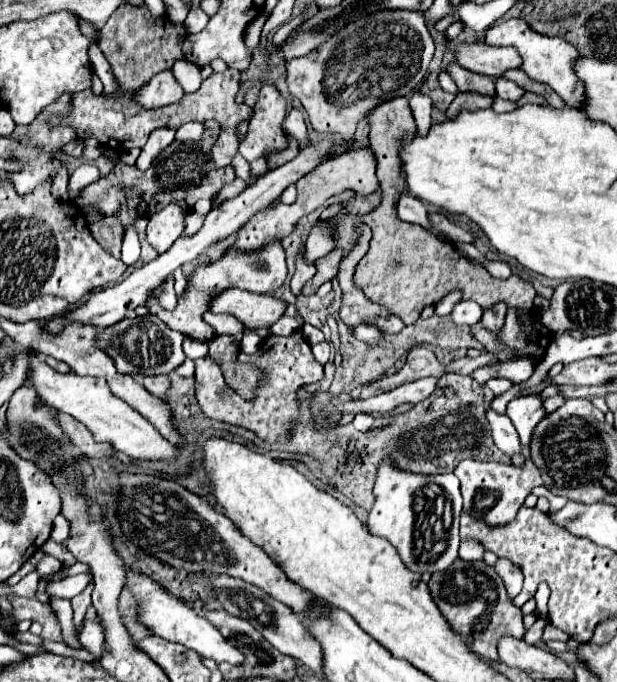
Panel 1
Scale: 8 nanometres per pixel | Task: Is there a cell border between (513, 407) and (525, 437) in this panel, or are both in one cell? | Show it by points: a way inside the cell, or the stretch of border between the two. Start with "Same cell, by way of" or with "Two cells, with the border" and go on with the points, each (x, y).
Same cell, by way of (521, 422)

